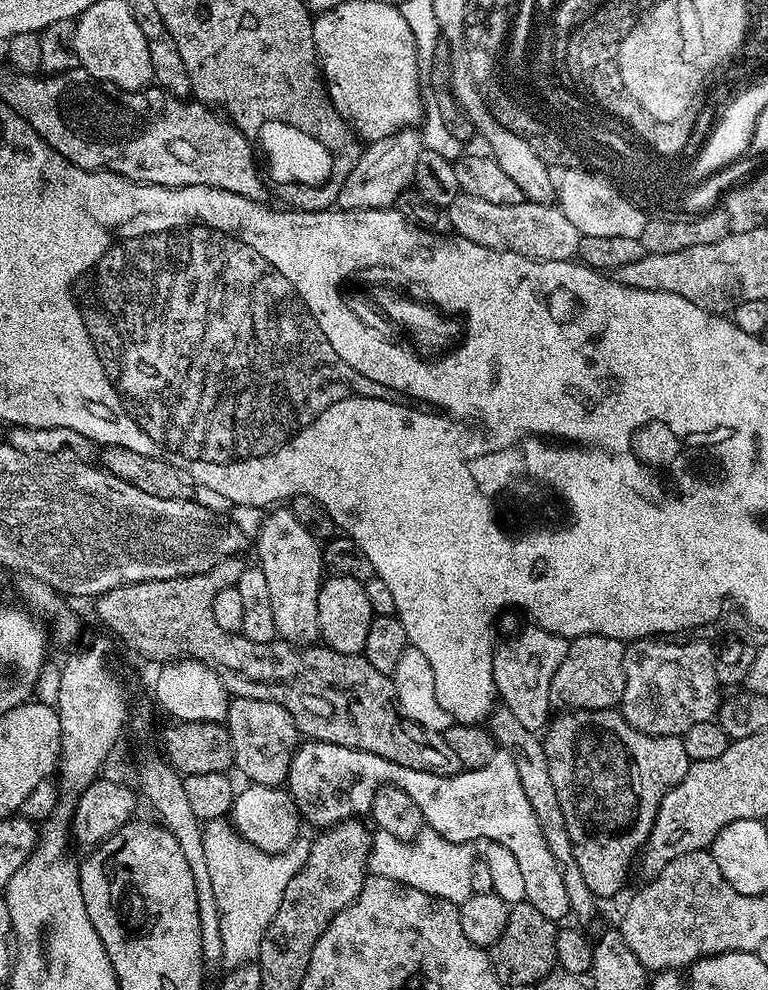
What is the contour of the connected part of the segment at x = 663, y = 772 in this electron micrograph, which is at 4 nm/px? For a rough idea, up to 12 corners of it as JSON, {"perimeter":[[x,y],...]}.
{"perimeter":[[573,708],[542,736],[574,862],[598,898],[628,880],[679,736],[616,708]]}

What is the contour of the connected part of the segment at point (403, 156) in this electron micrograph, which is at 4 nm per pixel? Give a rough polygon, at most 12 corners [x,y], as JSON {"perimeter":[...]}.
{"perimeter":[[415,127],[361,151],[342,182],[343,211],[391,208],[413,187]]}

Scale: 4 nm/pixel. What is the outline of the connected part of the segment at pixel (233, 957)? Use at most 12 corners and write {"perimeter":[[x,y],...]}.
{"perimeter":[[227,819],[202,828],[222,961],[251,964],[295,851],[263,852]]}

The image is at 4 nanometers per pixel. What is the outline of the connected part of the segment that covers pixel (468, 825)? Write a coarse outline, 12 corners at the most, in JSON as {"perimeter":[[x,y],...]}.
{"perimeter":[[321,740],[286,791],[331,830],[401,788],[452,844],[514,854],[526,901],[560,922],[570,898],[518,766],[496,751],[452,776]]}

